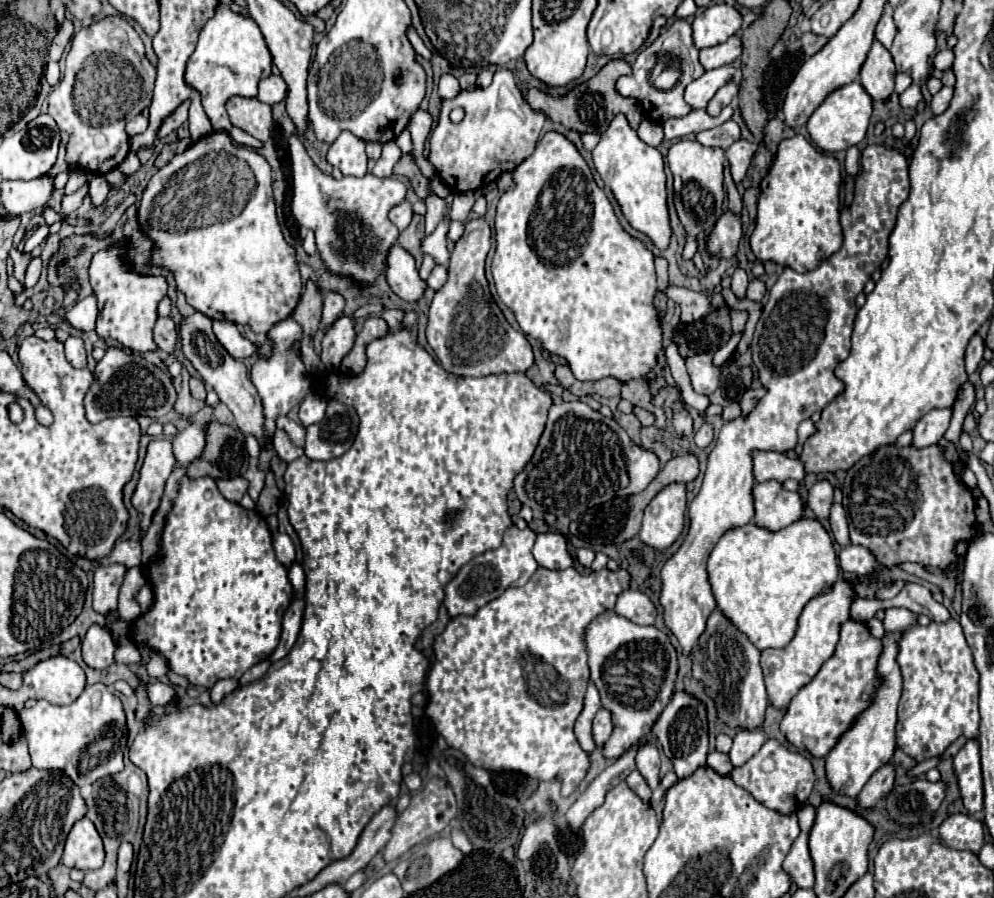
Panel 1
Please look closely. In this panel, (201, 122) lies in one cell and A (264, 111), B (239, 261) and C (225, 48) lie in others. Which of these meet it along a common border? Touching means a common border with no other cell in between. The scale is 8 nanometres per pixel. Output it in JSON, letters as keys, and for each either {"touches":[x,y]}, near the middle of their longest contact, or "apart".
{"A":"apart","B":{"touches":[203,137]},"C":{"touches":[203,110]}}

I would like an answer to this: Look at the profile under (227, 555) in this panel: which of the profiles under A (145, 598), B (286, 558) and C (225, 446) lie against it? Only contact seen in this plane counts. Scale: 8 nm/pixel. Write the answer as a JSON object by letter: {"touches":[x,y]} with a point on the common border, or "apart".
{"A":{"touches":[152,603]},"B":{"touches":[275,553]},"C":{"touches":[200,477]}}

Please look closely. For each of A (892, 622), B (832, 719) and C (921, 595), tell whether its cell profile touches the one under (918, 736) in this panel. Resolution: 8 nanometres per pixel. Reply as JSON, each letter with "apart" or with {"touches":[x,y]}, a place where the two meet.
{"A":{"touches":[902,681]},"B":"apart","C":{"touches":[941,623]}}

